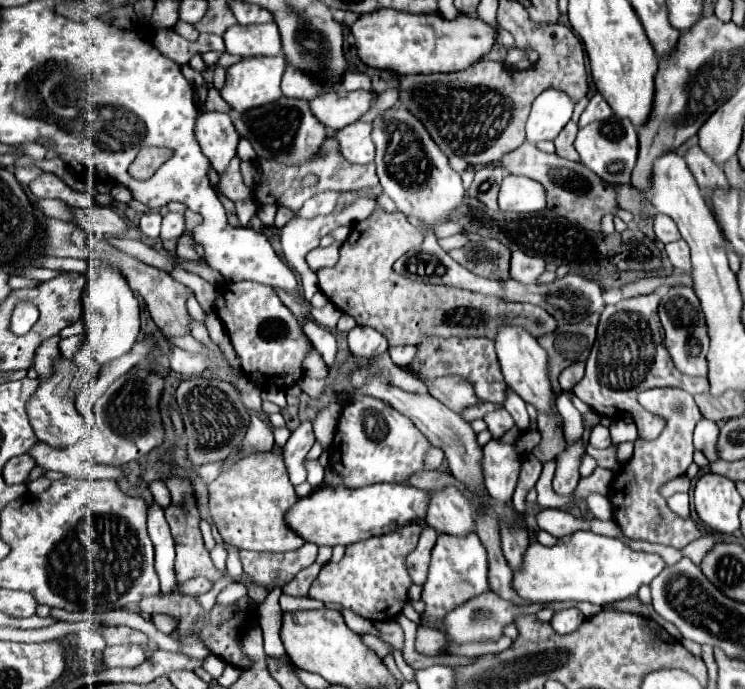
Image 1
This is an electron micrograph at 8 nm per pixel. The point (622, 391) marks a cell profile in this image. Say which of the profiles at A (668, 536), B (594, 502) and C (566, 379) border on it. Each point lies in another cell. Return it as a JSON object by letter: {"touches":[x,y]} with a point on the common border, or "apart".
{"A":{"touches":[658,414]},"B":"apart","C":{"touches":[582,377]}}

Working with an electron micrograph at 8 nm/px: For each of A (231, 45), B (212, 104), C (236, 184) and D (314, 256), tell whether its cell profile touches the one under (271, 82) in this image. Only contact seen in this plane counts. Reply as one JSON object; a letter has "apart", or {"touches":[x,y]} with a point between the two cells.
{"A":{"touches":[262,55]},"B":{"touches":[225,101]},"C":"apart","D":"apart"}

